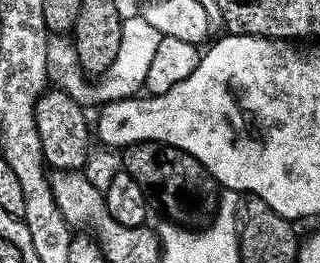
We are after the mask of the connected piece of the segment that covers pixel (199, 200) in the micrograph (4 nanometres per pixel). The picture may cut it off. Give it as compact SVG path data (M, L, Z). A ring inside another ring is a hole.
M146 140L128 144L122 149L121 156L122 171L129 173L139 183L148 201L154 207L156 204L166 219L180 226L206 226L211 223L215 211L219 209L220 185L207 173L206 166L192 160L185 150Z

